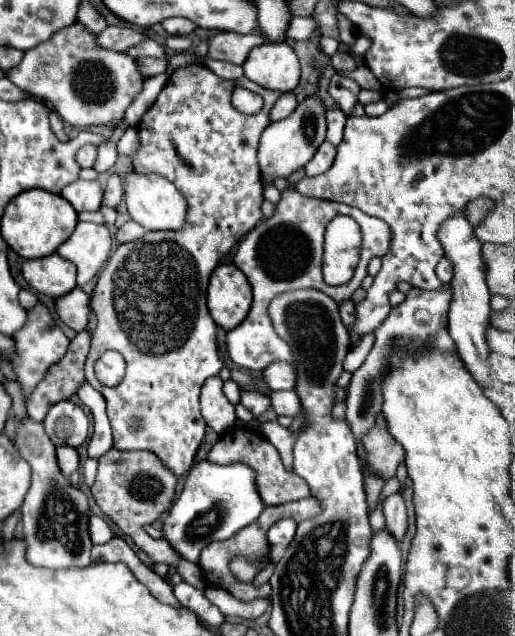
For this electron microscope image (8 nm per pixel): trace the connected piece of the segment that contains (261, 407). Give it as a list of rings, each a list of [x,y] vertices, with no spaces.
[[[243,391],[241,393],[241,403],[253,413],[253,417],[263,415],[271,407],[271,399],[259,391]]]

